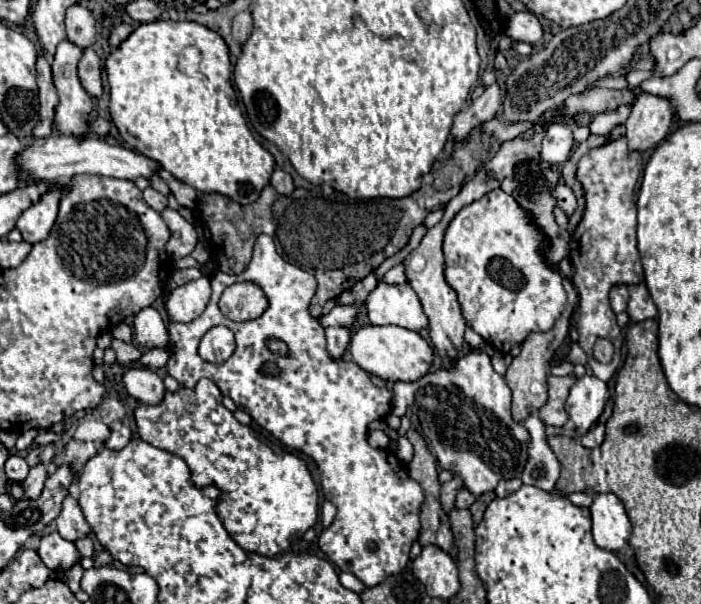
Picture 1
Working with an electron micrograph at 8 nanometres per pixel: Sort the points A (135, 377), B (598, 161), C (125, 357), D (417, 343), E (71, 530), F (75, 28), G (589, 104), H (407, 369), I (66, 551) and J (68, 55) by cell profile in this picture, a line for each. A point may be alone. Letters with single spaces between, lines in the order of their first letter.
A
B
C
D H
E
F
G
I
J

